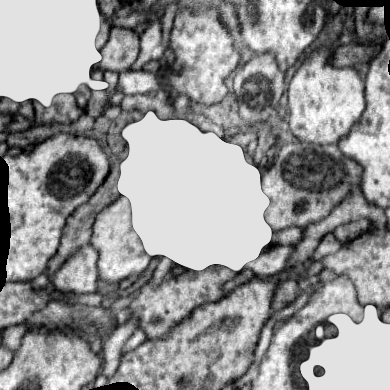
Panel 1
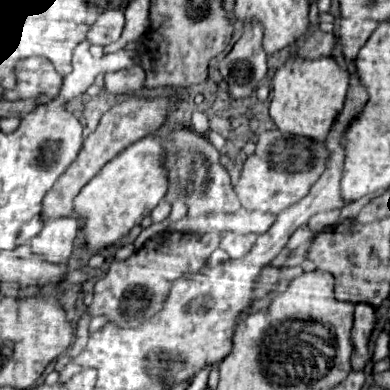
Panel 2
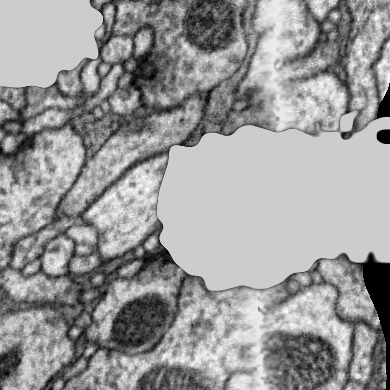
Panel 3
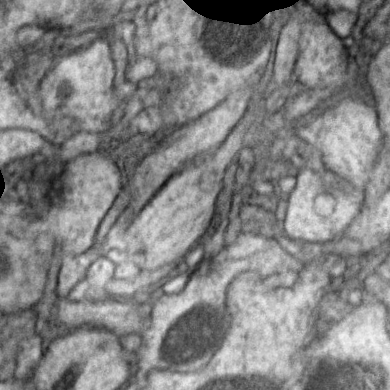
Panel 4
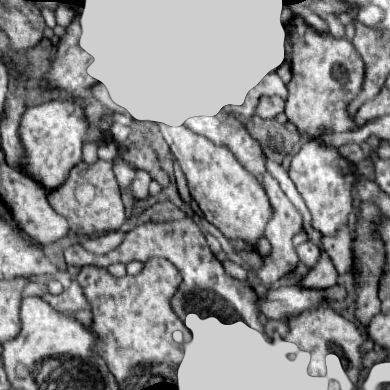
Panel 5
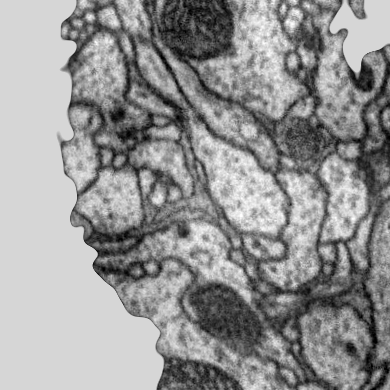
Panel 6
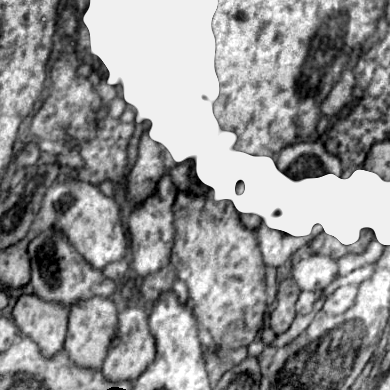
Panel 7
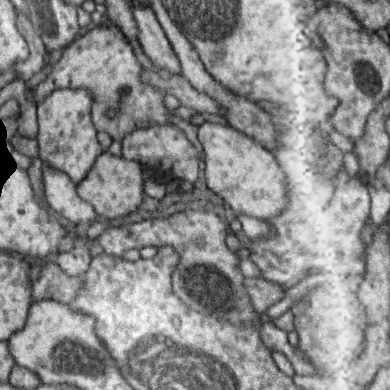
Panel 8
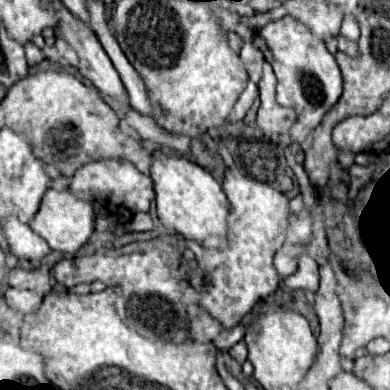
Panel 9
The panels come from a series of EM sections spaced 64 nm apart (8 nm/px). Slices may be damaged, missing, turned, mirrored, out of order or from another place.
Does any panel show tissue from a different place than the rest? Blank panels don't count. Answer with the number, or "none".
7

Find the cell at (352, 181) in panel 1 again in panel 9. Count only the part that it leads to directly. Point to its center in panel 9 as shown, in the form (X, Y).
(65, 223)

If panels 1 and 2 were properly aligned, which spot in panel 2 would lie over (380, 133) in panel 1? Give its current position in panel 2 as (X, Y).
(361, 121)

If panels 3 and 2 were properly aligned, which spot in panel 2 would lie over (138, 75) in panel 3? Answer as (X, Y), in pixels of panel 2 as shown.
(131, 54)

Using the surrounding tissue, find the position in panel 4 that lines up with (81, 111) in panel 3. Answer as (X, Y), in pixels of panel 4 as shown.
(111, 133)

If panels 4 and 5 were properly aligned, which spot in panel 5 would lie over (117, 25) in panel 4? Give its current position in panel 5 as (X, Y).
(288, 10)

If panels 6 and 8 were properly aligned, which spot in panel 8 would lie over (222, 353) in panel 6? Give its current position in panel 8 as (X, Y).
(219, 337)

